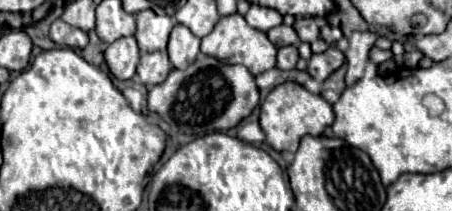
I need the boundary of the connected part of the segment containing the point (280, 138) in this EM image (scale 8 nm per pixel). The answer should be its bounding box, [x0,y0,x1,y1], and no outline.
[259,81,335,153]

